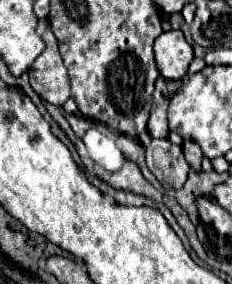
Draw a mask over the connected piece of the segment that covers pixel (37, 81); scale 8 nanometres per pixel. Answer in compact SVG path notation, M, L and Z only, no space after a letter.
M47 18L39 20L37 34L45 40L47 48L29 68L31 88L43 100L47 100L55 106L63 106L67 102L67 98L71 96L69 76L67 76L65 64L61 62L61 52L59 52L59 46L57 46L57 38L53 38L53 32L49 30L49 20Z

